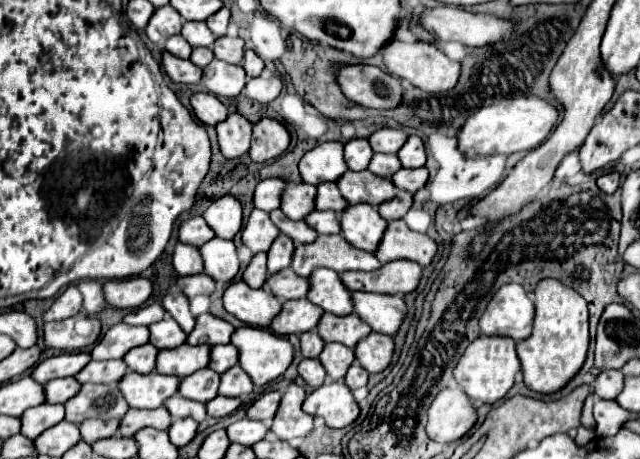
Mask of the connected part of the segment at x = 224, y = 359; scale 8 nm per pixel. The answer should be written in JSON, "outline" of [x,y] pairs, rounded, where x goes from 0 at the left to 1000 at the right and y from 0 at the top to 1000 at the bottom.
{"outline":[[[339,752],[330,756],[330,786],[327,800],[339,813],[348,813],[355,804],[361,804],[364,795],[370,795],[370,756],[358,752]]]}

